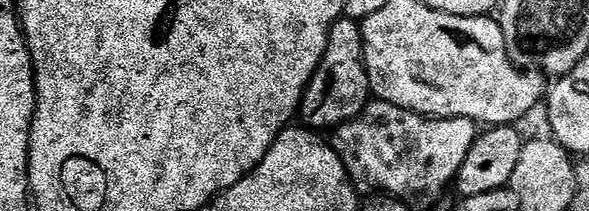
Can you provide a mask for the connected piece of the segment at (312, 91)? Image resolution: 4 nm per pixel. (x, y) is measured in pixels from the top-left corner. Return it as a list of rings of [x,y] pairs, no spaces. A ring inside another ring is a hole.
[[[341,18],[331,25],[326,36],[328,49],[324,57],[319,57],[308,87],[302,93],[302,109],[308,116],[317,116],[320,120],[336,126],[345,119],[343,108],[348,108],[360,92],[364,80],[362,65],[362,41],[358,35],[358,24],[355,19]],[[329,34],[329,36],[328,36]],[[320,64],[320,65],[319,65]]]

